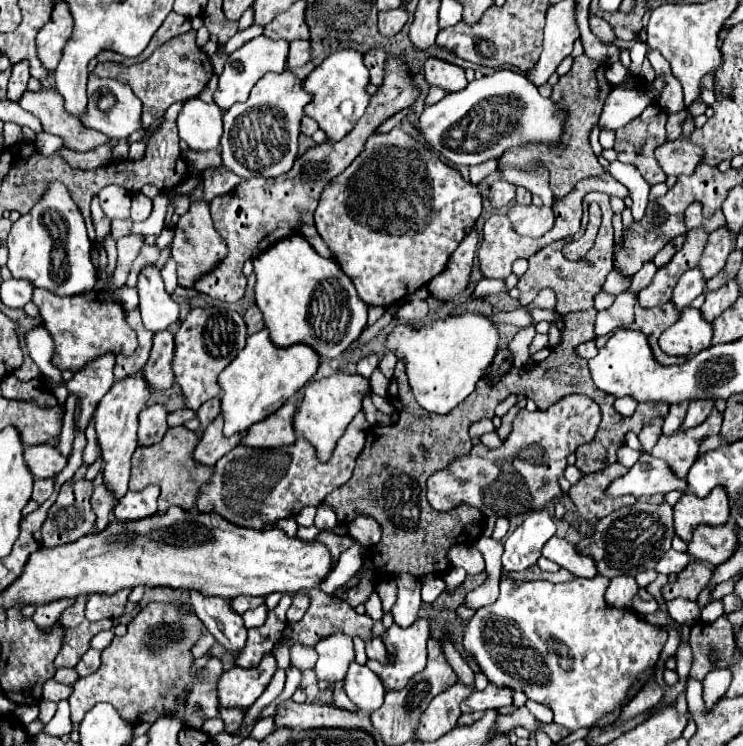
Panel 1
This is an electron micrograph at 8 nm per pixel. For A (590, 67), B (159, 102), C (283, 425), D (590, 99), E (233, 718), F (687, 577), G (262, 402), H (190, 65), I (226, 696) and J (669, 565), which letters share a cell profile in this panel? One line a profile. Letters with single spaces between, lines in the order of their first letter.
A D
B H
C
E
F
G
I
J

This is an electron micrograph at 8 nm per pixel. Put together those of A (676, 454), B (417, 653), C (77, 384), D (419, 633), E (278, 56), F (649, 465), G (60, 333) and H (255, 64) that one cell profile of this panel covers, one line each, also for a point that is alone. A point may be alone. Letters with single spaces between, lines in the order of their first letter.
A
B D
C
E H
F
G

